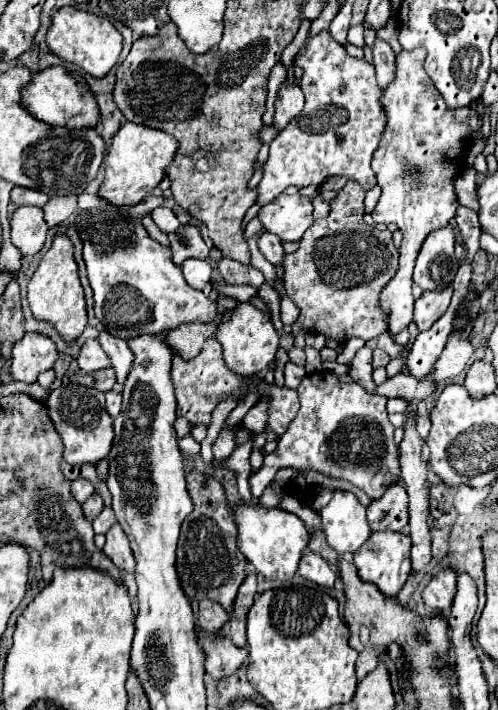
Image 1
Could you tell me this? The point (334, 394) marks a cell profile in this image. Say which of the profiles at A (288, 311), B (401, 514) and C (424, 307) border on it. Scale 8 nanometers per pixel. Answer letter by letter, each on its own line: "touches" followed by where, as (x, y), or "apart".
A: apart
B: touches (386, 490)
C: apart

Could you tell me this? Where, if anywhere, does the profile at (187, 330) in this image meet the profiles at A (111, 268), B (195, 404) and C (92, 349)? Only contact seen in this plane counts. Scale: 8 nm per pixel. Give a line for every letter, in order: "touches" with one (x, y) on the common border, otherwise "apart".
A: touches (188, 323)
B: touches (197, 351)
C: apart

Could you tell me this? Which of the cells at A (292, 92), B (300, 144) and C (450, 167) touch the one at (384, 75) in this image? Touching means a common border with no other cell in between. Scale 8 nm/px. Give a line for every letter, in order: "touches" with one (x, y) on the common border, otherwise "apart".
A: apart
B: touches (376, 78)
C: touches (393, 73)

